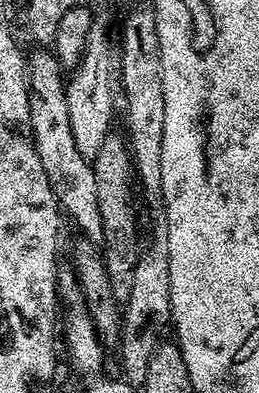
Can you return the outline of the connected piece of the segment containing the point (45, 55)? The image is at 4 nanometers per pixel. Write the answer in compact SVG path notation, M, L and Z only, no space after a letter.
M30 50L27 55L31 92L31 113L27 125L29 129L33 129L33 148L39 153L39 161L43 161L43 169L49 174L49 182L62 212L77 222L77 227L86 240L96 245L104 244L103 217L99 214L99 188L95 185L92 162L79 153L75 145L75 133L71 133L71 113L67 109L65 92L67 79L61 62L56 54L48 50L33 50L37 51Z

